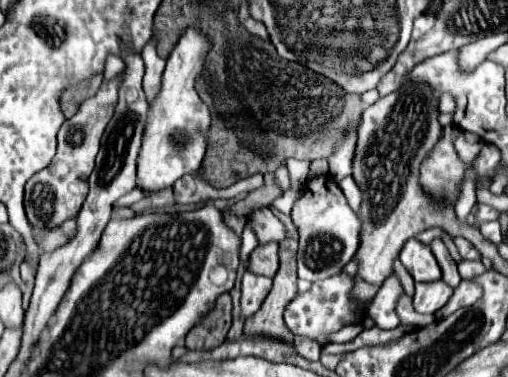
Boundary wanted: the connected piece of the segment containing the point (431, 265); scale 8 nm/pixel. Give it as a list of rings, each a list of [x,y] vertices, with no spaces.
[[[411,238],[405,242],[401,254],[401,264],[407,268],[407,272],[415,278],[415,282],[433,282],[441,278],[441,268],[431,252],[431,248],[417,238]]]

